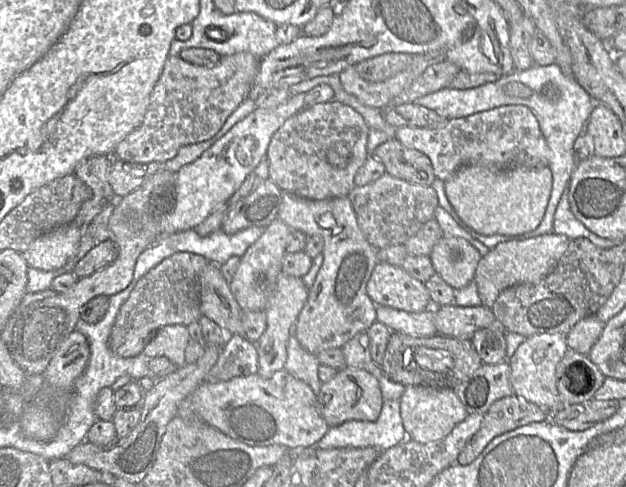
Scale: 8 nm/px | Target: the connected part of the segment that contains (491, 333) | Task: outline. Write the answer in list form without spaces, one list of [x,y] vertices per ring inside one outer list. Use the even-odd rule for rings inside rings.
[[[501,325],[477,330],[470,341],[483,364],[497,364],[507,360],[506,330]]]

